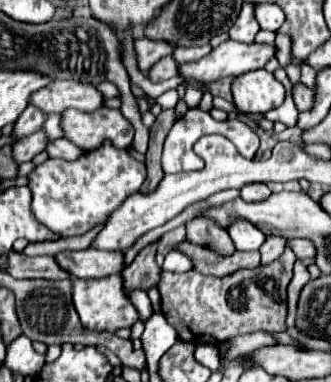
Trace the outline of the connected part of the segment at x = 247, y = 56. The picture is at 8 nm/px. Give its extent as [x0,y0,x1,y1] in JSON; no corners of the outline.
[179,40,275,82]

